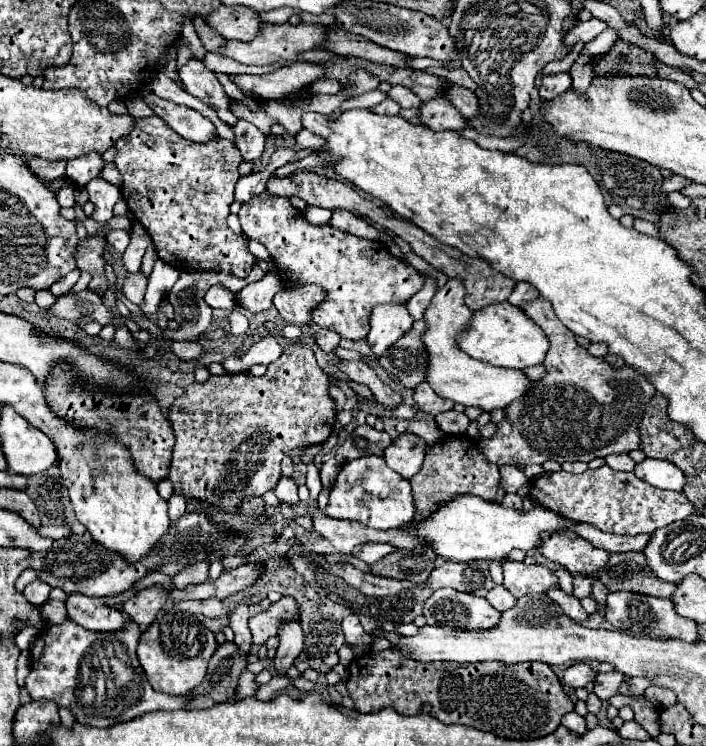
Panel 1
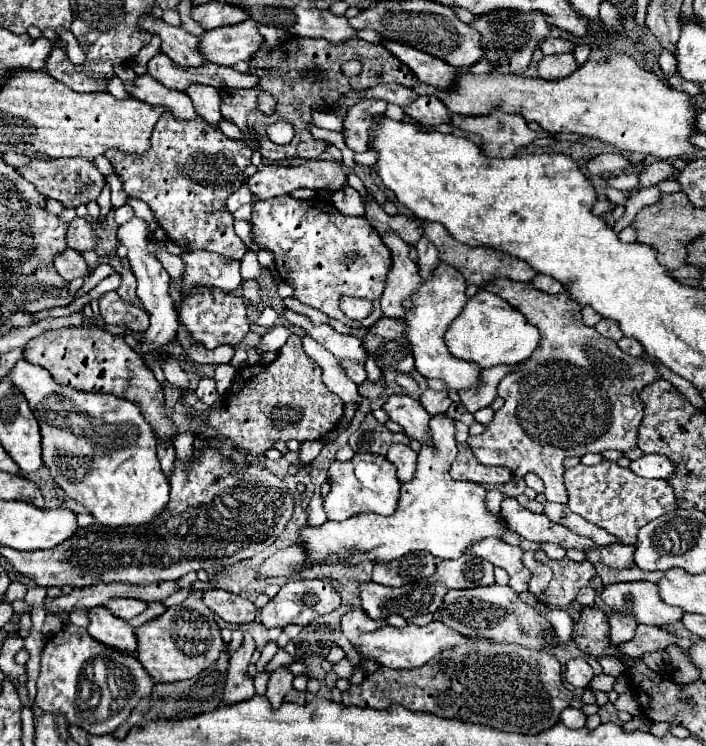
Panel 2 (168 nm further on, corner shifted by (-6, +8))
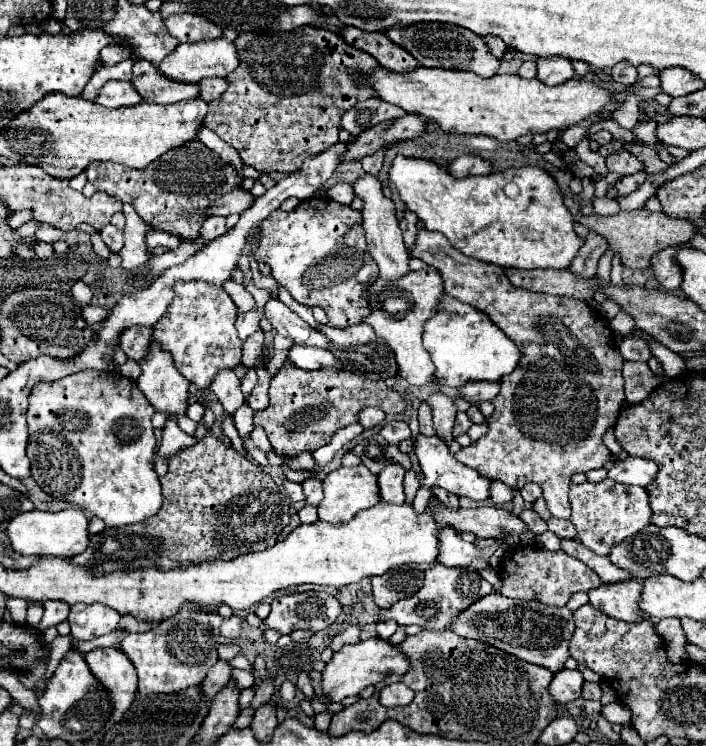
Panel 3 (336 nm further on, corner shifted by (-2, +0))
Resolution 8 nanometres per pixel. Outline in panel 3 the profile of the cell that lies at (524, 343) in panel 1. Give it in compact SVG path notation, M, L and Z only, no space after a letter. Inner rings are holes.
M448 295L442 297L438 313L428 325L424 325L424 349L432 355L438 383L450 387L460 387L460 383L466 383L466 379L500 379L502 375L512 373L520 361L516 343L504 335L504 331L500 331L496 323L488 319L488 315Z

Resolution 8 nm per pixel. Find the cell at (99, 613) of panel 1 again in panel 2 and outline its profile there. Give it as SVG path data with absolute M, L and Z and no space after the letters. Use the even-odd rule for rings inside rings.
M94 607L90 611L88 633L92 635L92 639L104 643L106 647L112 647L114 651L136 655L134 629L126 621L108 613L104 607Z

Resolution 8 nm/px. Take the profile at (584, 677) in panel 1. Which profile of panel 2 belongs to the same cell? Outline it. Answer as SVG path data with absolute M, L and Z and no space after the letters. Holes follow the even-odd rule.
M570 659L566 663L566 671L564 671L564 677L570 685L574 687L580 687L580 689L586 689L594 677L594 671L592 667L586 663L586 659Z

